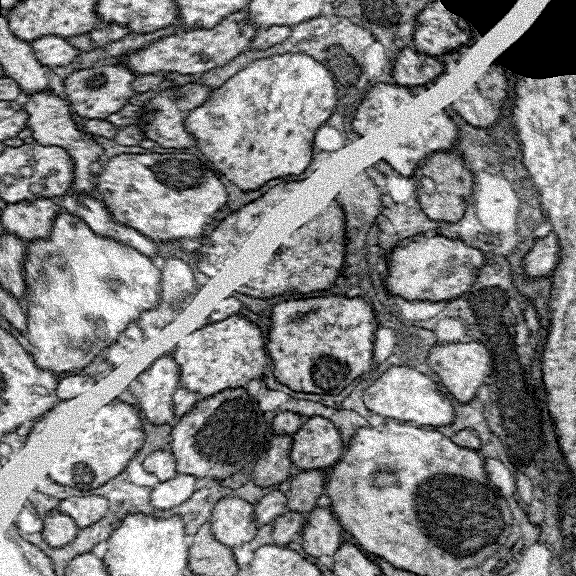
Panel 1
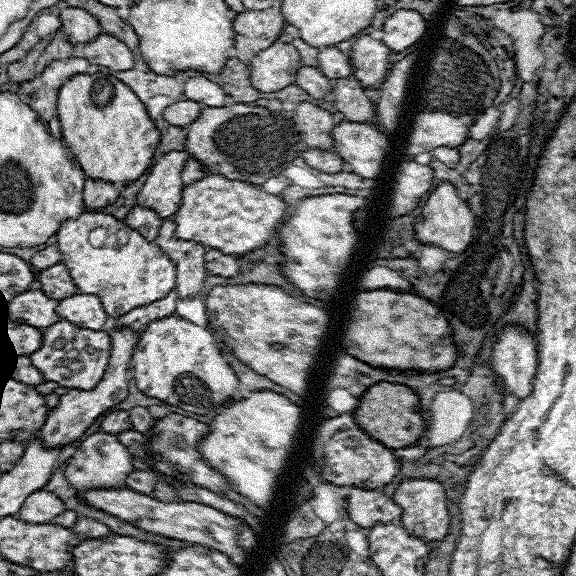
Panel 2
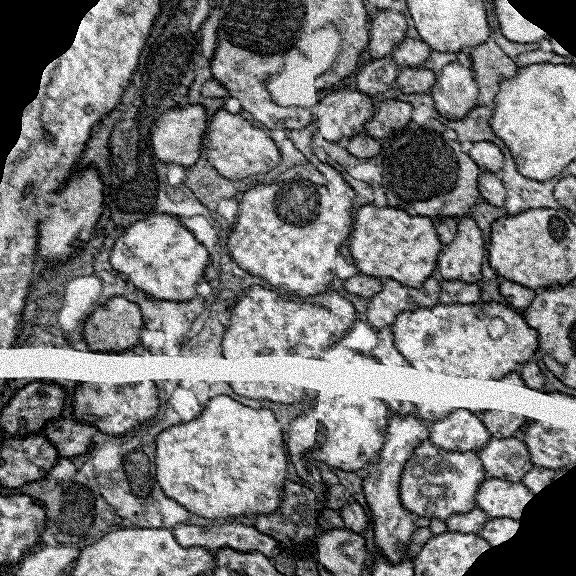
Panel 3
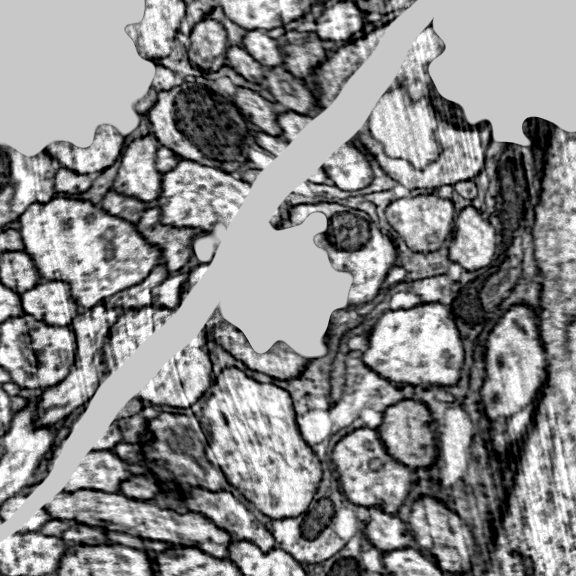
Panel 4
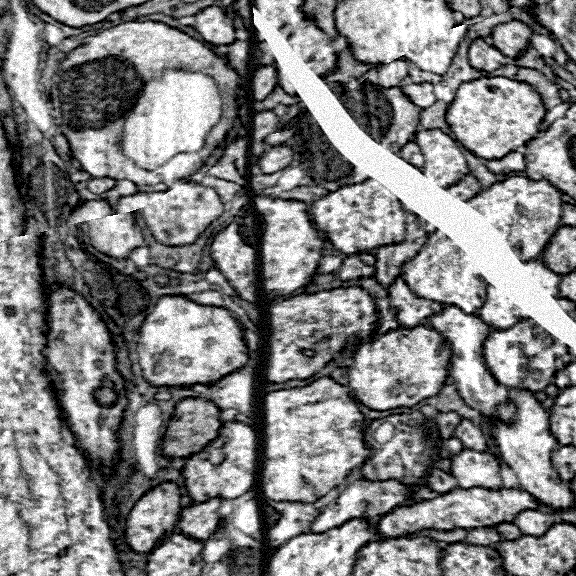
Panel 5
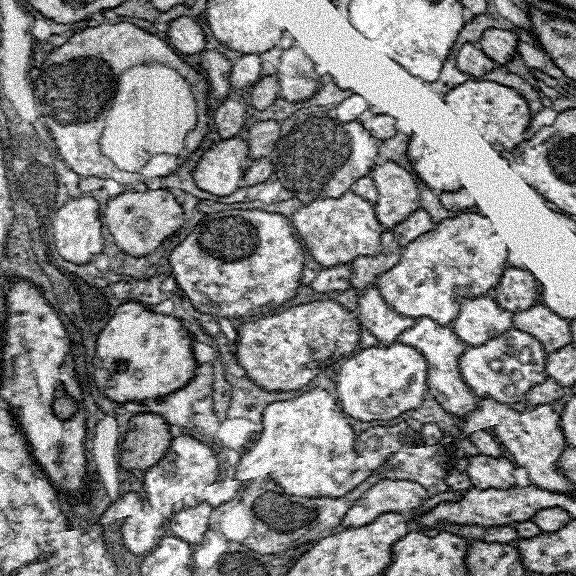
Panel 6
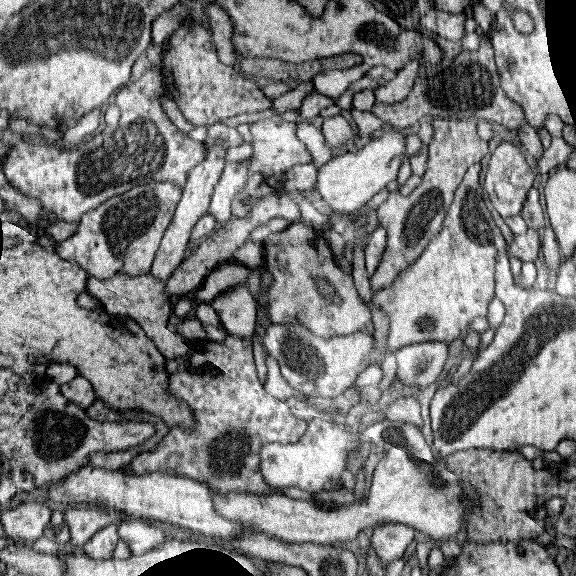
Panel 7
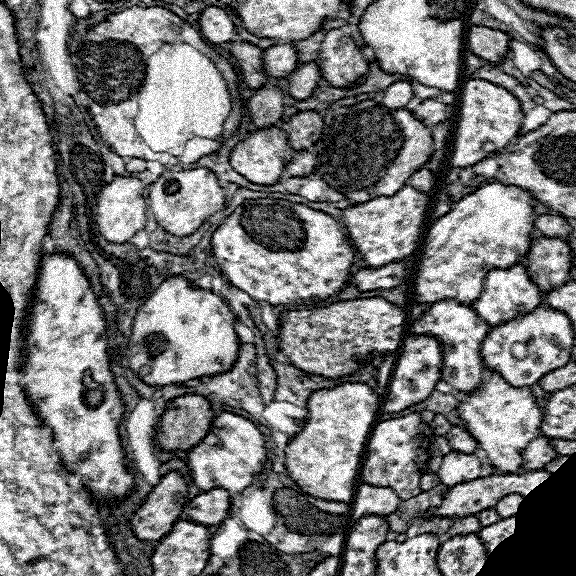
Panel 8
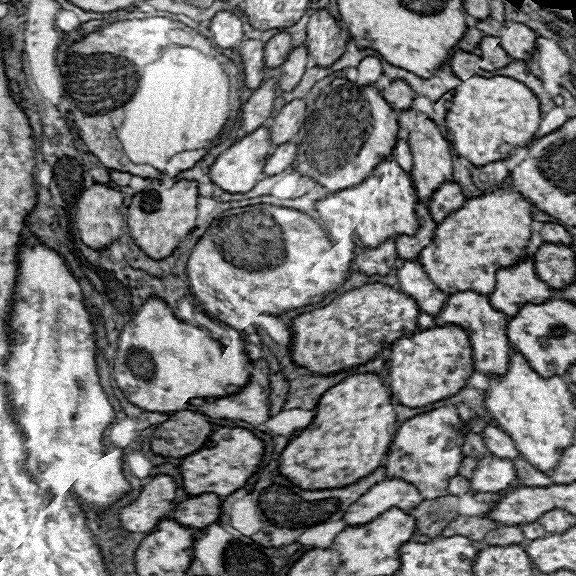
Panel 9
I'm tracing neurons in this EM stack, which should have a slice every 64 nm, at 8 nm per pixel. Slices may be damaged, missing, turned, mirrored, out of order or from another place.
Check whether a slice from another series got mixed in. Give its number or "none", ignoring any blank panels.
7

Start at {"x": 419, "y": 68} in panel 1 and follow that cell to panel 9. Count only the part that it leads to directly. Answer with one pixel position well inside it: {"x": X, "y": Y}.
{"x": 202, "y": 512}

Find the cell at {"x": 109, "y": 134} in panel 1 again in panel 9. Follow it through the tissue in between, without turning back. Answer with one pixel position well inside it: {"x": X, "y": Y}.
{"x": 497, "y": 442}

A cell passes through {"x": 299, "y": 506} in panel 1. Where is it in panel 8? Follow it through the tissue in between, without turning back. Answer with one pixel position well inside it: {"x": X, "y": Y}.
{"x": 265, "y": 107}

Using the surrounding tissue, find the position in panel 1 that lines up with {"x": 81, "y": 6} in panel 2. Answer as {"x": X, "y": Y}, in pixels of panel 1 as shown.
{"x": 58, "y": 549}

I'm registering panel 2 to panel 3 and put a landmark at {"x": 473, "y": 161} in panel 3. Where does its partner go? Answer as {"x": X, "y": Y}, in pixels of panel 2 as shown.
{"x": 214, "y": 106}

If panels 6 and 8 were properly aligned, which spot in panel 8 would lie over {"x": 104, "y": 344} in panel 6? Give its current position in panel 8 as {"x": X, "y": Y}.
{"x": 139, "y": 326}

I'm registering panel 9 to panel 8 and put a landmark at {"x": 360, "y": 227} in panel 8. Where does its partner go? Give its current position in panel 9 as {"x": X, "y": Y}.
{"x": 335, "y": 222}

